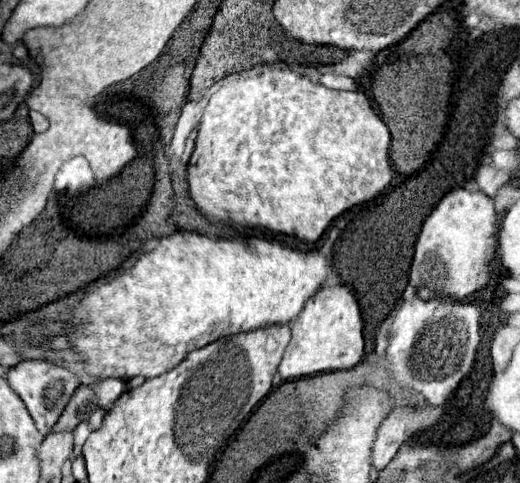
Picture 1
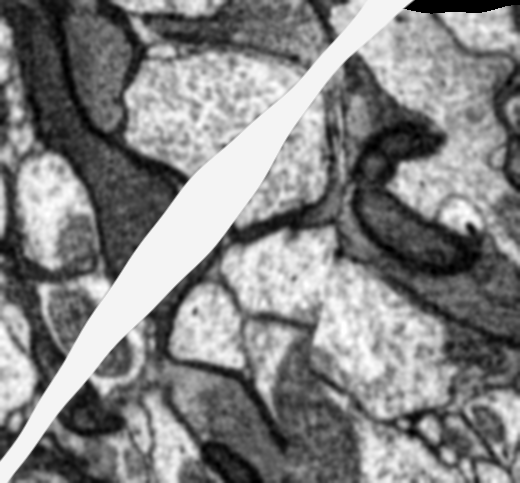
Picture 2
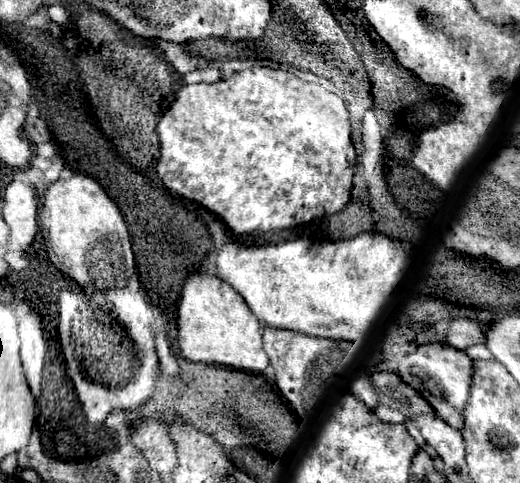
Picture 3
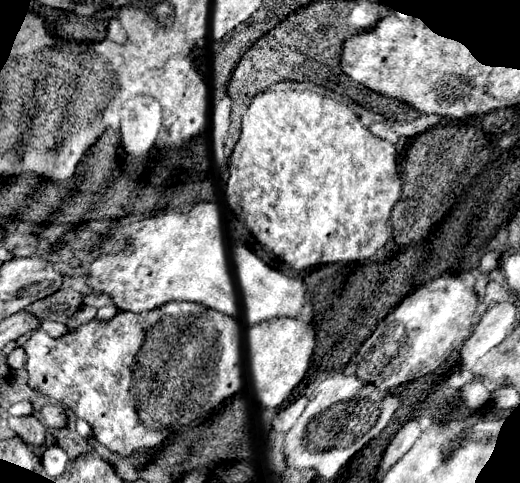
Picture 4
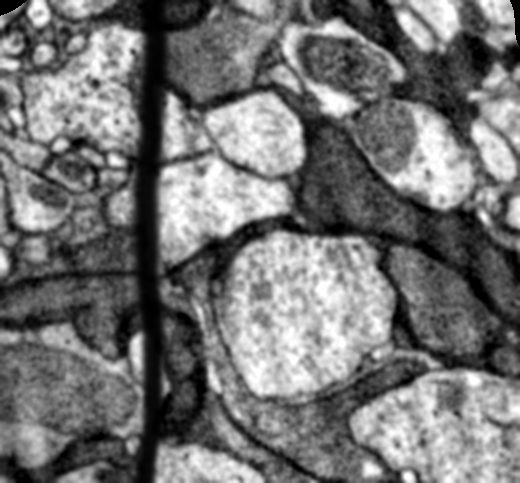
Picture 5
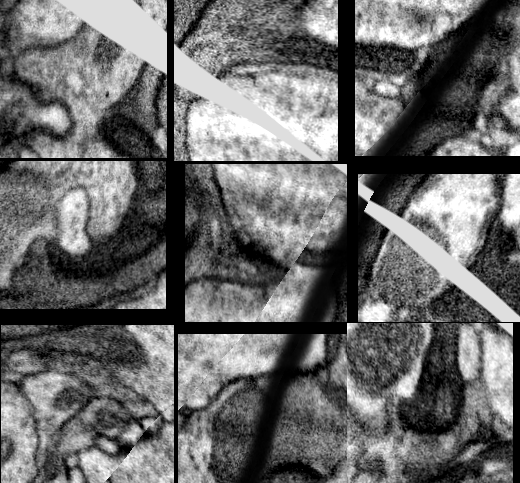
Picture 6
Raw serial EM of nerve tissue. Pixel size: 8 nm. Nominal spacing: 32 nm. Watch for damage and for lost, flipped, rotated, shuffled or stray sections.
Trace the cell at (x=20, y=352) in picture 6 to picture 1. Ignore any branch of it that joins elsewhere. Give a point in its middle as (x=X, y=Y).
(x=0, y=353)

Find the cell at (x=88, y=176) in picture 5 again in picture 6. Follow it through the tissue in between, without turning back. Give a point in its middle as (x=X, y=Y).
(x=109, y=414)

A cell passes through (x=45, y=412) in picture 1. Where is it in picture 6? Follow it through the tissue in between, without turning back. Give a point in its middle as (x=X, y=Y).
(x=56, y=394)

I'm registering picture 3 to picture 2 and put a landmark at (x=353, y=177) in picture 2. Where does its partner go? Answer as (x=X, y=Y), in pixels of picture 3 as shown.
(x=386, y=152)

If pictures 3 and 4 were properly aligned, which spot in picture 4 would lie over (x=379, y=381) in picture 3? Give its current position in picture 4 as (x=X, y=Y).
(x=70, y=301)

